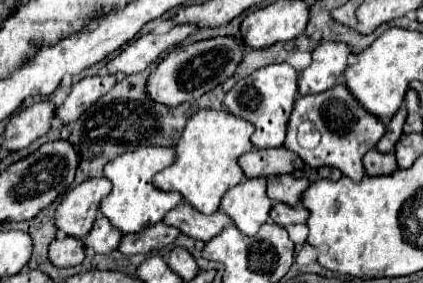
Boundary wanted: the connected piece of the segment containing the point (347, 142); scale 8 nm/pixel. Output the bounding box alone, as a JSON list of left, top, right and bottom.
[286,83,386,181]

